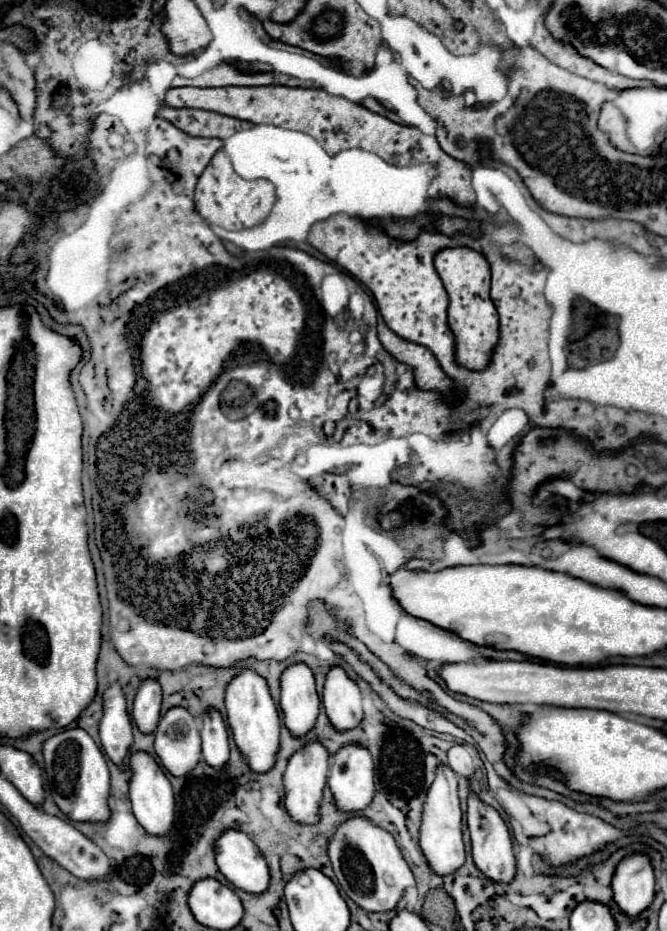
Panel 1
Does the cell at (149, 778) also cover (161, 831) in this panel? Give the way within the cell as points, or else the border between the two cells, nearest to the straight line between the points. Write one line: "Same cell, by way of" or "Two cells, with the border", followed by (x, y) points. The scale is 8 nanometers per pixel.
Same cell, by way of (155, 809)

